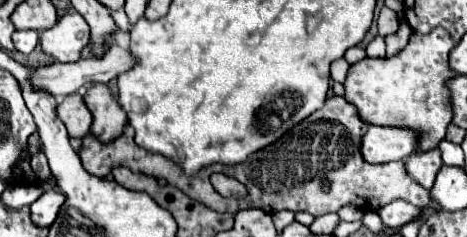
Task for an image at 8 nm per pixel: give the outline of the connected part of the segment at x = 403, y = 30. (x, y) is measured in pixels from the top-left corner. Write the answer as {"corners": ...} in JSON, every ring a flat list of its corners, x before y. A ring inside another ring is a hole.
{"corners":[[401,22,401,24,399,24,399,30,397,30,395,34,389,34,389,36,385,38,385,42,387,42,387,56,393,56,393,54,401,52,401,50,405,48,405,44,409,42,411,32,413,32,413,30,409,28,409,24,407,24,407,22]]}

